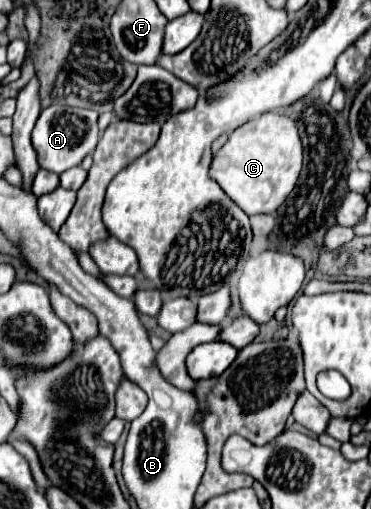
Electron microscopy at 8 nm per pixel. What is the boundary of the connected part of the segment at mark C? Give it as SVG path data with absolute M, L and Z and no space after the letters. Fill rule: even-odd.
M263 114L259 118L249 120L249 124L237 128L235 132L229 134L227 144L213 156L211 162L211 178L217 180L217 184L225 190L225 194L247 214L275 214L277 208L287 200L289 192L295 188L299 172L303 164L303 144L299 138L299 130L295 122L287 116L279 114Z

